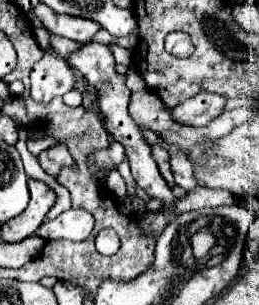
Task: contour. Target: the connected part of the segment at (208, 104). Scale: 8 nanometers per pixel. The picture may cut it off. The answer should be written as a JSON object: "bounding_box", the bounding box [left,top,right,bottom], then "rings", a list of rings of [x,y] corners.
{"bounding_box":[170,92,226,126],"rings":[[[200,92],[194,98],[178,104],[170,110],[170,116],[174,122],[184,126],[206,126],[210,120],[222,114],[226,98],[220,94]]]}

